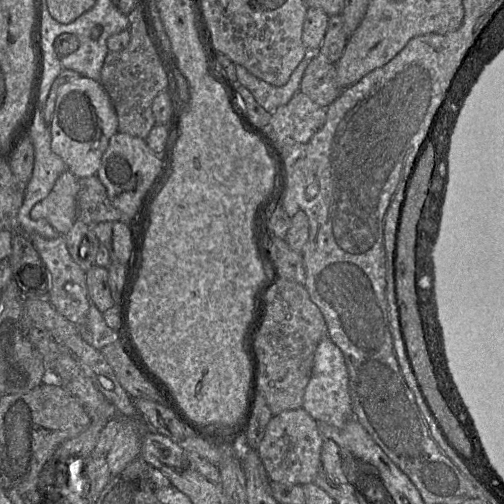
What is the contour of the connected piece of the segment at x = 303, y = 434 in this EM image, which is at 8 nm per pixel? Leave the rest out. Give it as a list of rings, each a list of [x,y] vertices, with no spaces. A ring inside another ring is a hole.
[[[300,408],[272,416],[257,452],[269,481],[304,485],[314,482],[322,465],[321,447],[322,437],[317,422]]]

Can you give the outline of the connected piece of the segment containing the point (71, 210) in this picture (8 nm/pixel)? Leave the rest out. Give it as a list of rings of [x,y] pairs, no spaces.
[[[65,171],[56,180],[49,195],[33,207],[31,218],[44,219],[60,235],[66,235],[77,220],[78,191],[79,178],[70,171]]]

